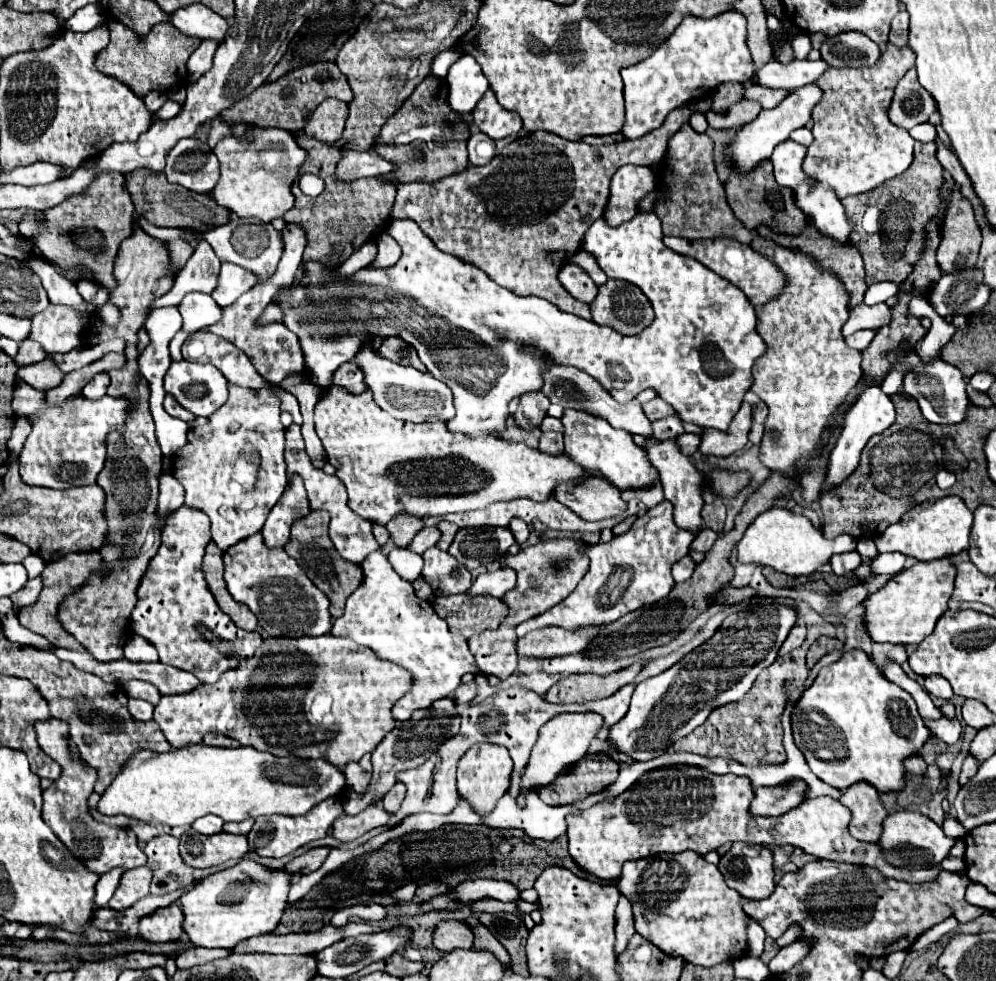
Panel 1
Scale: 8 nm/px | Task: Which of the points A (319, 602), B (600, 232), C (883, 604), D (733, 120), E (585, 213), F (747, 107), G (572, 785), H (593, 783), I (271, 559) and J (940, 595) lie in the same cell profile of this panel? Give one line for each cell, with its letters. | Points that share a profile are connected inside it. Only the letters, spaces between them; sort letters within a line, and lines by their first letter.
A I
B
C J
D F
E
G H

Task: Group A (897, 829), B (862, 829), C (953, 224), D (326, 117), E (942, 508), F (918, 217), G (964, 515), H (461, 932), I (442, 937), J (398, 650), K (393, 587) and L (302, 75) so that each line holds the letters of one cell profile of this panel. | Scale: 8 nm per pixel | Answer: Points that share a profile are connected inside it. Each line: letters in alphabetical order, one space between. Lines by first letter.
A
B
C
D
E G
F
H I
J K
L

